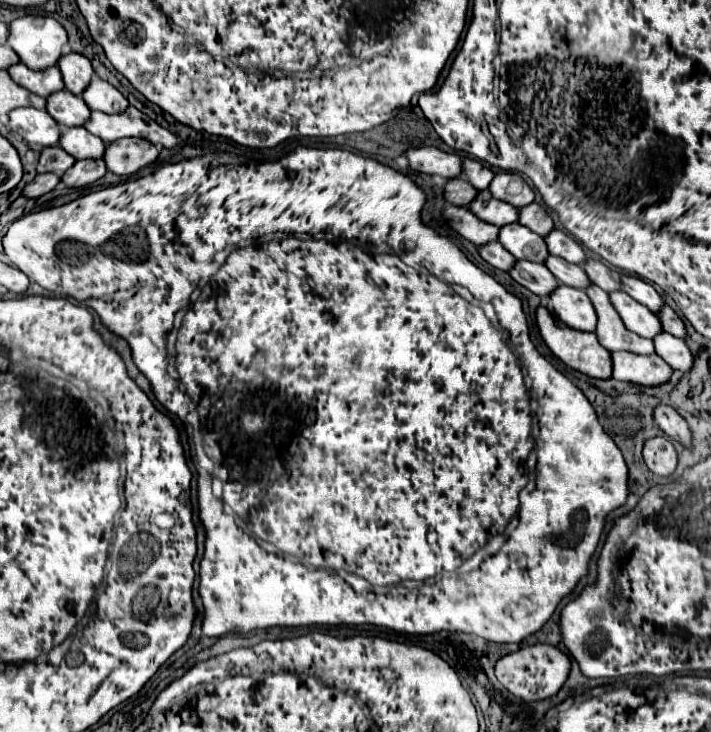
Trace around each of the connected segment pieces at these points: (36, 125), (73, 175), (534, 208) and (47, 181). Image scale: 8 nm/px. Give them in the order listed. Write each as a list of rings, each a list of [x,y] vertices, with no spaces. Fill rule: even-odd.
[[[20,107],[10,113],[10,129],[20,133],[28,143],[36,143],[40,147],[50,147],[60,141],[58,123],[40,109]]]
[[[84,159],[84,161],[76,161],[76,165],[66,171],[62,175],[62,181],[68,187],[84,187],[84,185],[96,183],[104,175],[106,175],[106,163],[102,159],[98,159],[98,161]]]
[[[530,203],[520,209],[520,223],[540,237],[546,237],[554,229],[552,217],[538,203]]]
[[[56,173],[36,175],[36,179],[24,187],[24,195],[26,197],[42,197],[44,193],[52,191],[58,183],[60,183],[60,177]]]

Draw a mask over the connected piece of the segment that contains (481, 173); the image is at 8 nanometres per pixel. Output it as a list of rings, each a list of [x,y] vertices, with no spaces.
[[[464,159],[464,175],[478,191],[482,191],[482,189],[488,189],[488,185],[492,183],[494,171],[476,159]]]

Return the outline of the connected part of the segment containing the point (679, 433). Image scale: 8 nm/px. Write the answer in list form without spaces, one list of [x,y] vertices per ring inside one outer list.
[[[660,405],[654,409],[654,419],[658,423],[658,427],[672,439],[676,439],[680,445],[690,447],[692,445],[692,431],[686,423],[686,419],[682,419],[682,415],[666,405]]]

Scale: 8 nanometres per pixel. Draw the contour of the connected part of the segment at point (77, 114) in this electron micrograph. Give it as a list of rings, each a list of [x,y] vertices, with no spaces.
[[[62,89],[58,93],[52,93],[48,97],[48,107],[46,109],[62,127],[74,127],[74,125],[82,127],[90,117],[90,109],[84,103],[84,99],[72,95],[66,89]]]

